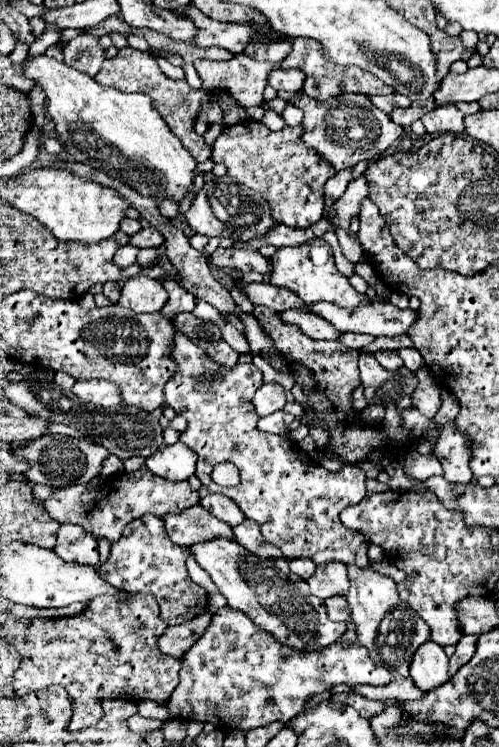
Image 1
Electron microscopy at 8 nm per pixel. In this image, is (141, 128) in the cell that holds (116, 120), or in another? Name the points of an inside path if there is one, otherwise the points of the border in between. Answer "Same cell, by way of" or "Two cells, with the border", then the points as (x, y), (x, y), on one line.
Same cell, by way of (128, 124)

